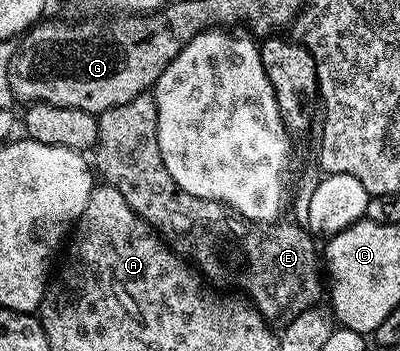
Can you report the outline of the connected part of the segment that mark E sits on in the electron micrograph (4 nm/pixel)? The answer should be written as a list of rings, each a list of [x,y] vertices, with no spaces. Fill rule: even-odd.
[[[150,92],[129,99],[129,103],[106,109],[104,113],[98,114],[98,118],[97,143],[93,150],[94,172],[98,176],[100,173],[103,176],[100,178],[106,184],[121,191],[121,195],[125,195],[125,203],[129,203],[135,214],[145,219],[160,237],[170,242],[180,254],[188,253],[199,264],[198,272],[204,278],[207,276],[215,285],[224,285],[227,289],[240,289],[241,292],[247,293],[243,294],[246,300],[254,305],[255,310],[269,323],[288,323],[297,319],[302,312],[314,309],[320,304],[319,296],[322,293],[324,296],[325,293],[321,253],[317,245],[315,249],[316,238],[302,224],[290,225],[287,219],[278,223],[250,221],[225,203],[201,199],[177,187],[173,175],[165,171],[161,147],[157,147],[157,103]]]

